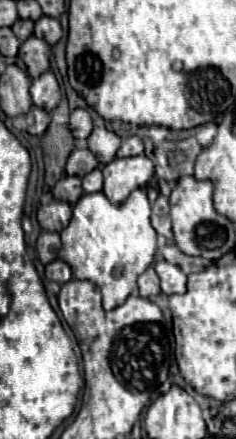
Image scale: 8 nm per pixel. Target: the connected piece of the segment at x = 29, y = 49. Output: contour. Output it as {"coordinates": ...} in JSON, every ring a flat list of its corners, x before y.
{"coordinates":[[32,35,20,45,18,57,26,63,30,77,38,77,50,67,50,45]]}

